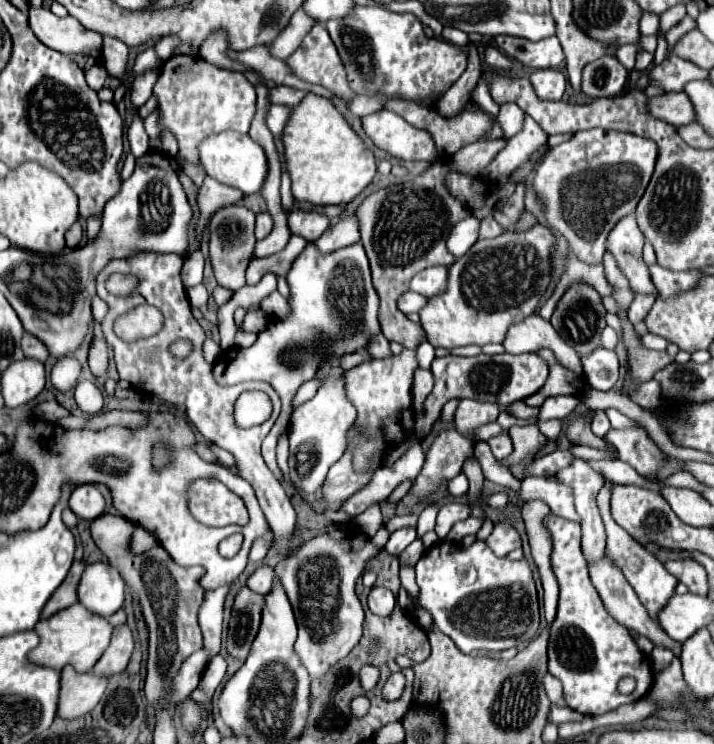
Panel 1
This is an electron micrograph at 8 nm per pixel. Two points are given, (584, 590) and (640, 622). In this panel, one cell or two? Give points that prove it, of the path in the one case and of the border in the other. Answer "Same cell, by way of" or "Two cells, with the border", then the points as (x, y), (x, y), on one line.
Two cells, with the border (589, 566), (589, 576), (592, 585), (598, 590), (598, 595), (606, 611), (620, 625), (629, 630)

